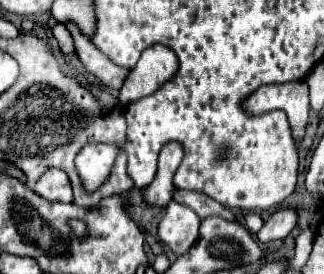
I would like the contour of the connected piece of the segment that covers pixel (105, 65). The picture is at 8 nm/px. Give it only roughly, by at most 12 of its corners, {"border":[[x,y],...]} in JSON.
{"border":[[67,24],[75,38],[83,66],[105,86],[119,90],[127,68],[115,66],[97,46],[81,38]]}

